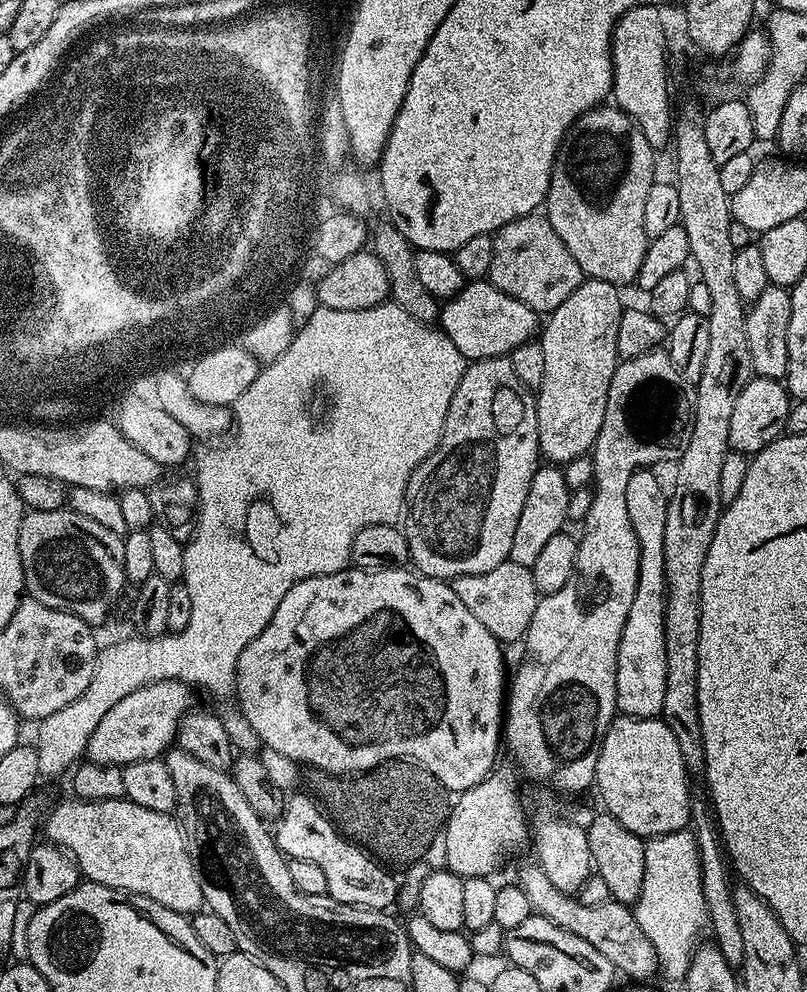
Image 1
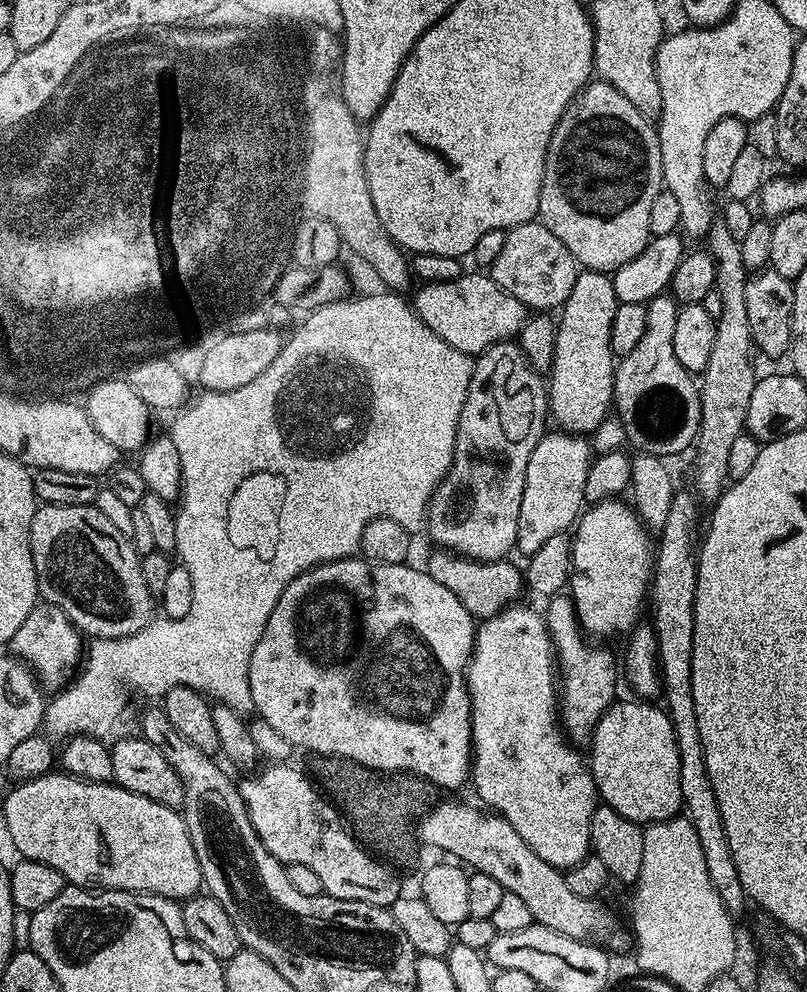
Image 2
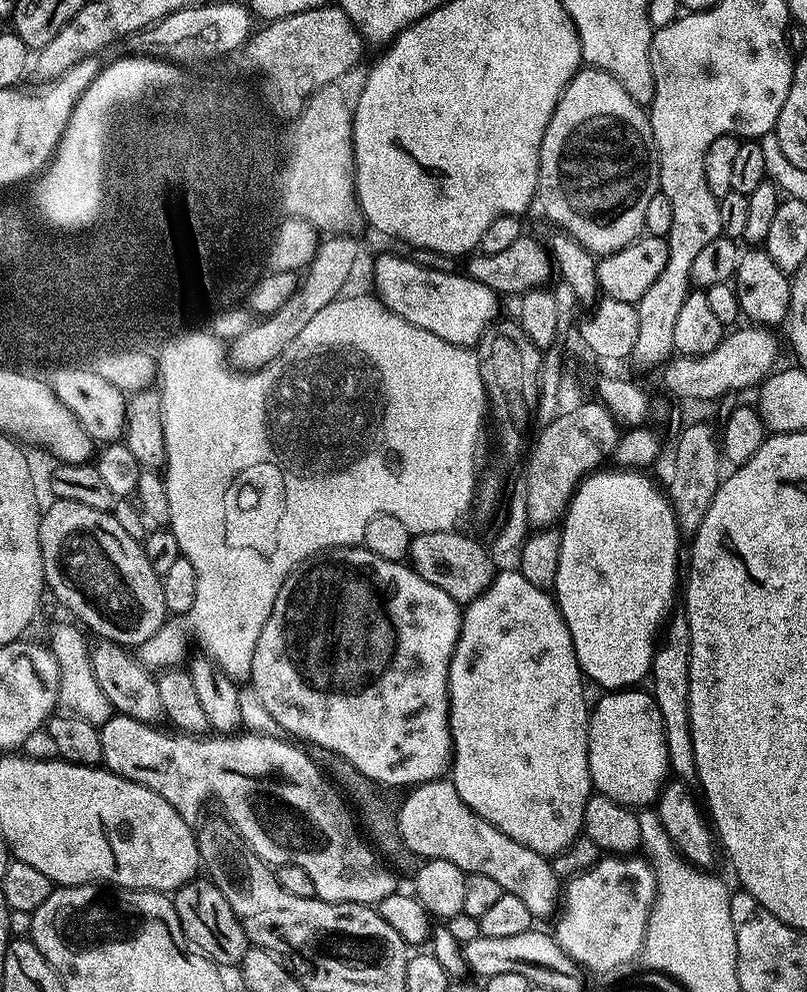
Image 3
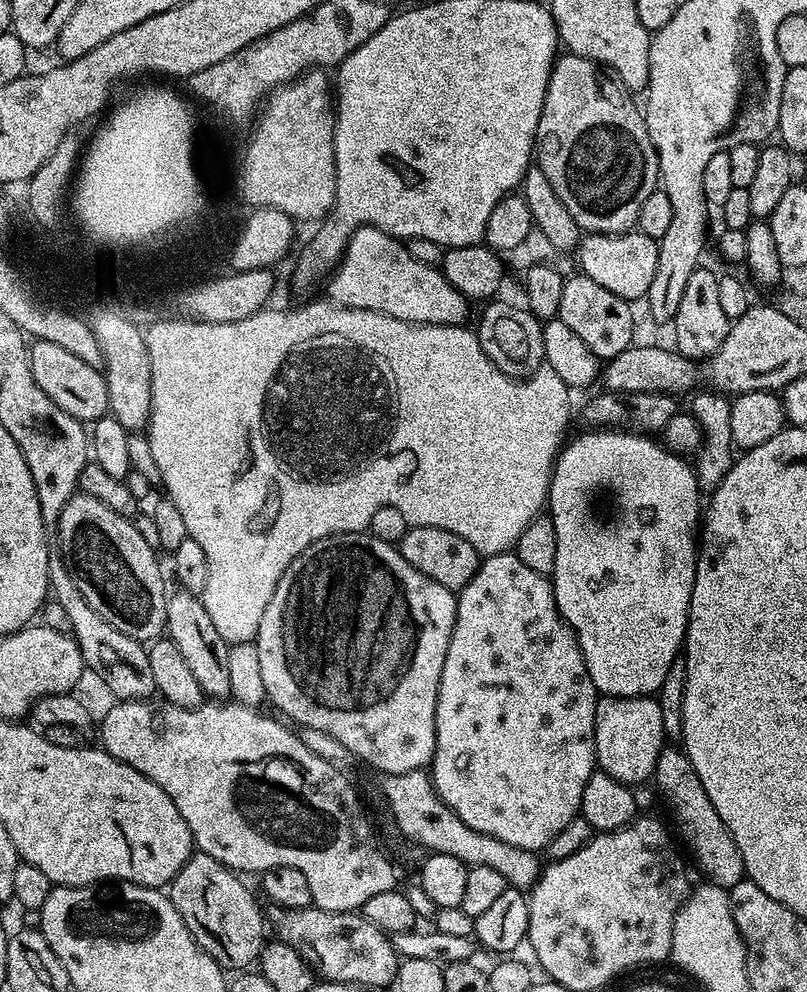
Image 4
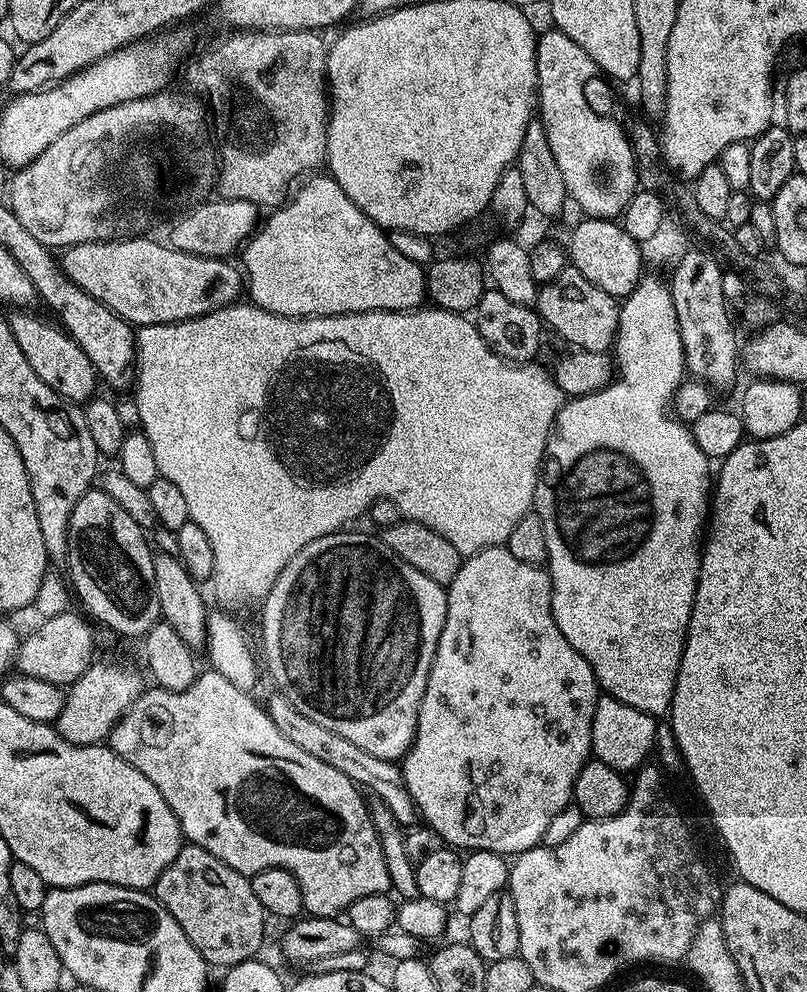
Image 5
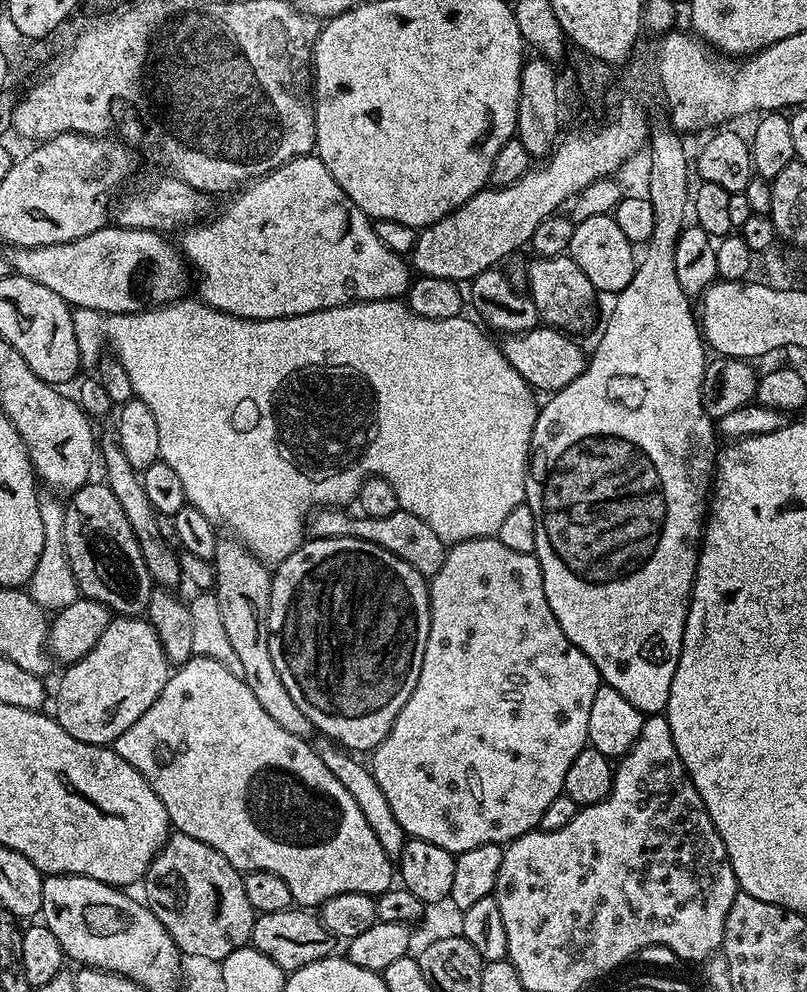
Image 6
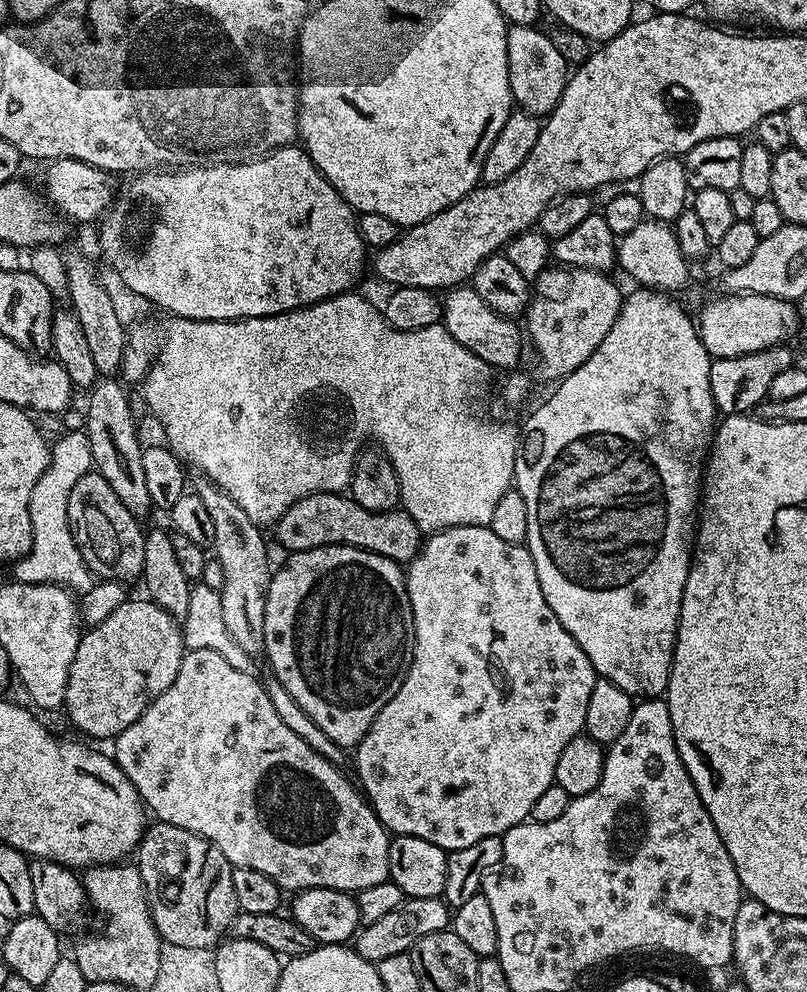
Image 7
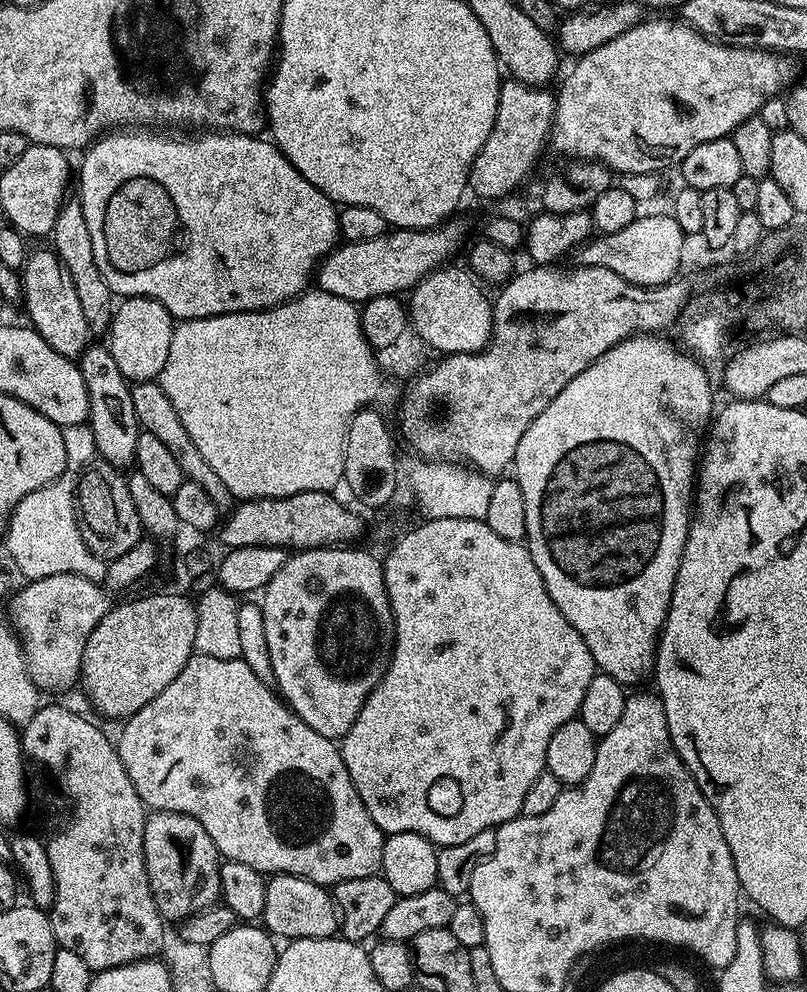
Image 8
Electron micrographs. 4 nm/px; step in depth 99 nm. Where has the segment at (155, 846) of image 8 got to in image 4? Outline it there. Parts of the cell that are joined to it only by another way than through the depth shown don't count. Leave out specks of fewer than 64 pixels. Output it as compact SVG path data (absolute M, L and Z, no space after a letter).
M197 851L185 862L182 870L166 888L172 905L178 910L182 922L186 922L186 926L193 938L196 939L197 944L206 949L225 970L231 970L231 968L240 968L236 970L251 969L248 967L259 961L266 945L266 938L264 938L266 916L260 913L260 904L252 897L251 890L239 879L243 880L233 869L210 858L206 853Z

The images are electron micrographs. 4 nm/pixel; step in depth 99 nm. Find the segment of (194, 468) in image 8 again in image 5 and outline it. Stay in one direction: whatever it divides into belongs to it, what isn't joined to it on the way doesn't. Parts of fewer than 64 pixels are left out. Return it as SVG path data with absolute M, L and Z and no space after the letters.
M273 691L271 695L268 704L266 703L268 717L270 722L274 722L274 726L278 726L278 731L288 741L306 750L306 754L310 754L313 758L318 758L318 762L326 762L334 766L334 770L342 770L342 774L346 774L346 778L350 778L361 789L372 788L371 795L380 798L390 808L400 825L408 826L417 823L416 804L406 790L401 769L393 761L374 758L374 754L354 746L354 742L342 738L342 734L334 734L334 730L326 730L326 726L306 718L306 714L297 710L294 702L290 702L290 698L286 698L281 692Z

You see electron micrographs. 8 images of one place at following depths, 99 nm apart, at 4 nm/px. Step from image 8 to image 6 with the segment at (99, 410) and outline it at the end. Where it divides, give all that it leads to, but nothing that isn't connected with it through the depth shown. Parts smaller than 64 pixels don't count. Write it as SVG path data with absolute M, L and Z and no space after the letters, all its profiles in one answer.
M110 438L102 444L102 456L104 452L104 468L108 471L106 483L108 489L114 494L114 498L118 498L118 506L122 506L122 514L126 514L126 522L130 522L130 530L134 530L134 538L138 538L138 550L142 550L142 558L146 562L149 574L152 575L153 581L161 588L169 590L175 589L176 583L181 583L180 567L178 566L177 549L170 547L165 539L161 537L161 532L158 530L157 513L154 506L150 506L150 498L146 498L146 490L144 489L144 481L141 473L130 466L126 460L126 455L123 454L115 439Z

